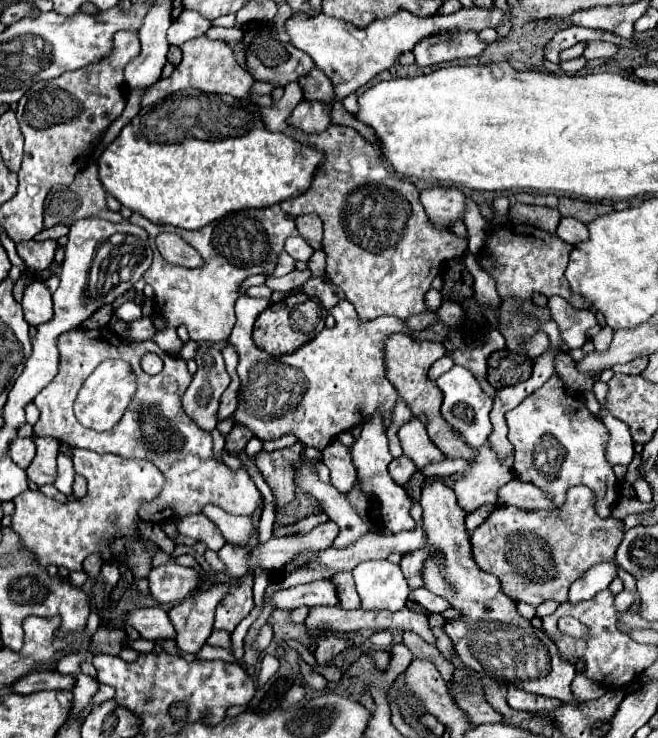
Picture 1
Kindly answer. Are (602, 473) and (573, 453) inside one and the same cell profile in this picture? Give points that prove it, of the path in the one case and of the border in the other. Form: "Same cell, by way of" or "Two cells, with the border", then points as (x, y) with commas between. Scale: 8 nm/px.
Same cell, by way of (601, 467)

